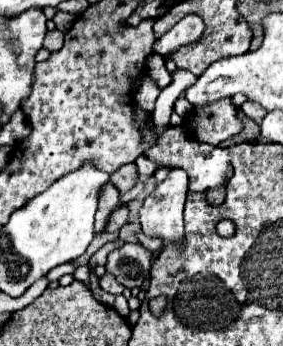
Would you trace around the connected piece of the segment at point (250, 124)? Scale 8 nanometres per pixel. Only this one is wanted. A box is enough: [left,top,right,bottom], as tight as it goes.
[222,115,260,147]

